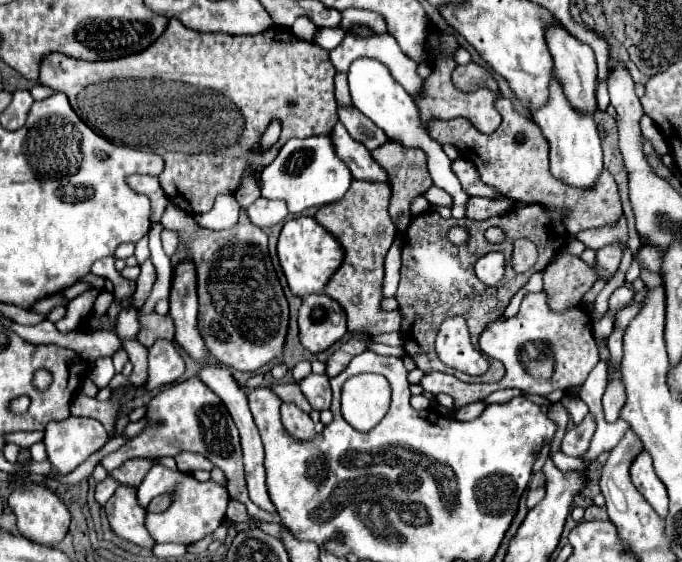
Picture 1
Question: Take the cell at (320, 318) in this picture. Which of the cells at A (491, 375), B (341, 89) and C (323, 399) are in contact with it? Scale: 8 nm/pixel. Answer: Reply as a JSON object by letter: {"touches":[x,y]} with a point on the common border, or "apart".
{"A":"apart","B":"apart","C":"apart"}

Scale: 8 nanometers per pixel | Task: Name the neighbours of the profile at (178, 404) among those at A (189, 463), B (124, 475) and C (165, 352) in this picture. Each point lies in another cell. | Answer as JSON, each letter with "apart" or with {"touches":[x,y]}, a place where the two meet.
{"A":{"touches":[198,453]},"B":{"touches":[132,458]},"C":{"touches":[171,384]}}

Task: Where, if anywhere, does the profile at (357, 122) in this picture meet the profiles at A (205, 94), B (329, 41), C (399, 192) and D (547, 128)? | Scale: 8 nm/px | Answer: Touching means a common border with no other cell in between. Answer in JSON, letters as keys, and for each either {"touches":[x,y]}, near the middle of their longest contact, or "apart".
{"A":{"touches":[337,113]},"B":"apart","C":{"touches":[379,145]},"D":"apart"}

